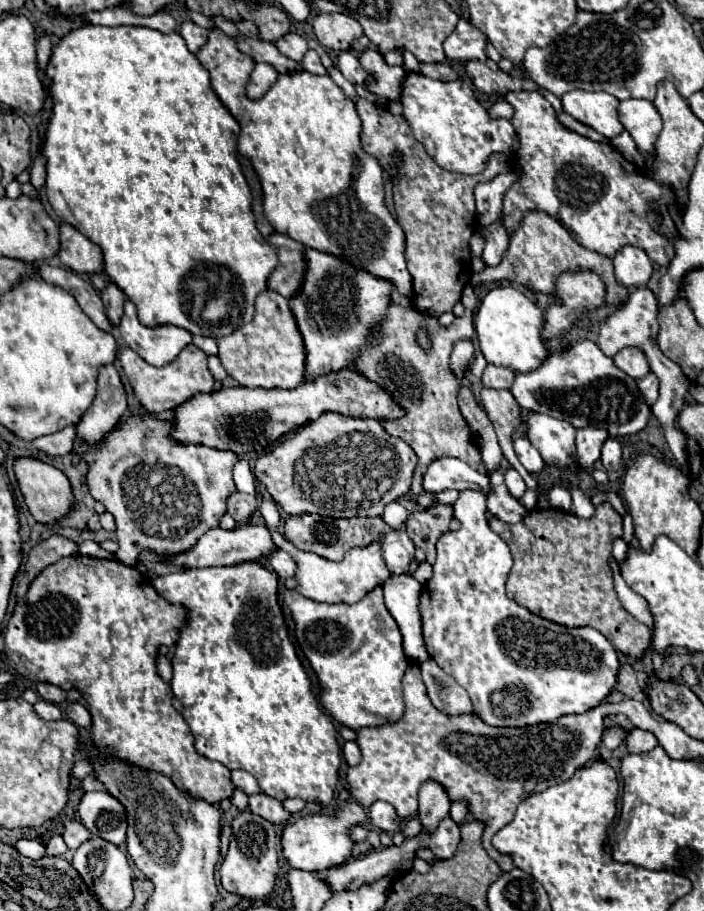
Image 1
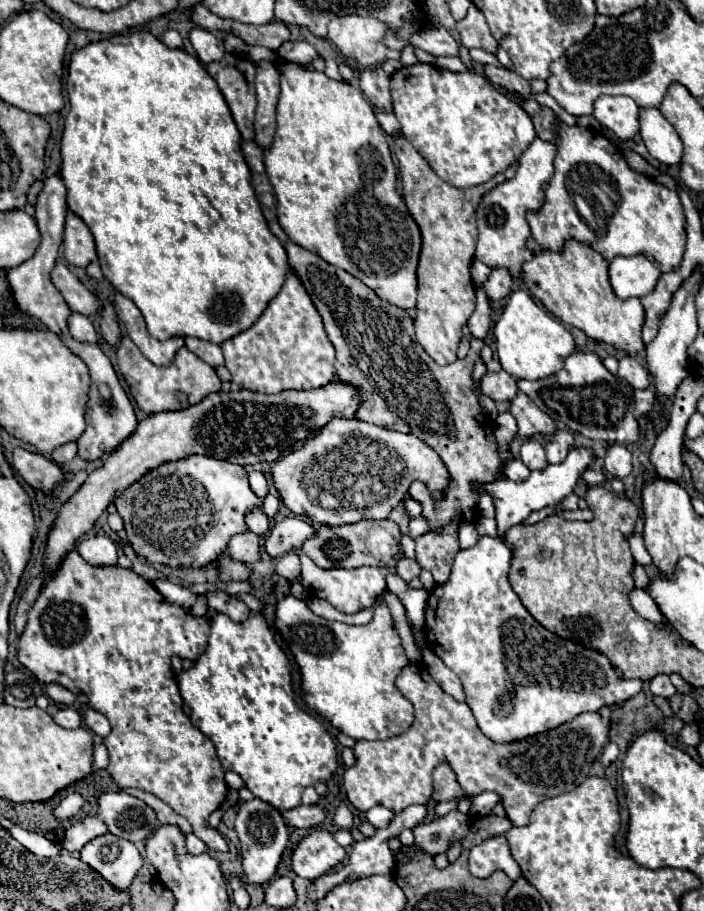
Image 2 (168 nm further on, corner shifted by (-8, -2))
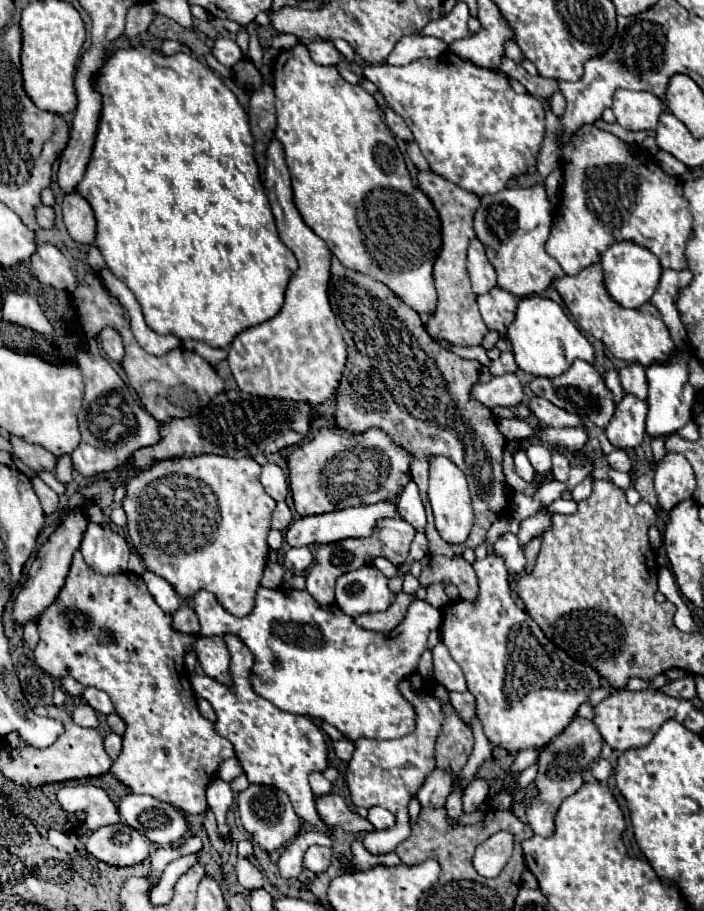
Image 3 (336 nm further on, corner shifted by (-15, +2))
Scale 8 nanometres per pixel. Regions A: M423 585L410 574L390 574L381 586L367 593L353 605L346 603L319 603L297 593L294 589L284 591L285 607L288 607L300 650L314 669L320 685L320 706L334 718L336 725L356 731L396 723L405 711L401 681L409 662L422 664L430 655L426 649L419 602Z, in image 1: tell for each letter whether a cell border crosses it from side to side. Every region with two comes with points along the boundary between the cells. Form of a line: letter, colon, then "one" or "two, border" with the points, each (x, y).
A: two, border (381, 586), (384, 604), (396, 623), (400, 633), (403, 654), (409, 661)

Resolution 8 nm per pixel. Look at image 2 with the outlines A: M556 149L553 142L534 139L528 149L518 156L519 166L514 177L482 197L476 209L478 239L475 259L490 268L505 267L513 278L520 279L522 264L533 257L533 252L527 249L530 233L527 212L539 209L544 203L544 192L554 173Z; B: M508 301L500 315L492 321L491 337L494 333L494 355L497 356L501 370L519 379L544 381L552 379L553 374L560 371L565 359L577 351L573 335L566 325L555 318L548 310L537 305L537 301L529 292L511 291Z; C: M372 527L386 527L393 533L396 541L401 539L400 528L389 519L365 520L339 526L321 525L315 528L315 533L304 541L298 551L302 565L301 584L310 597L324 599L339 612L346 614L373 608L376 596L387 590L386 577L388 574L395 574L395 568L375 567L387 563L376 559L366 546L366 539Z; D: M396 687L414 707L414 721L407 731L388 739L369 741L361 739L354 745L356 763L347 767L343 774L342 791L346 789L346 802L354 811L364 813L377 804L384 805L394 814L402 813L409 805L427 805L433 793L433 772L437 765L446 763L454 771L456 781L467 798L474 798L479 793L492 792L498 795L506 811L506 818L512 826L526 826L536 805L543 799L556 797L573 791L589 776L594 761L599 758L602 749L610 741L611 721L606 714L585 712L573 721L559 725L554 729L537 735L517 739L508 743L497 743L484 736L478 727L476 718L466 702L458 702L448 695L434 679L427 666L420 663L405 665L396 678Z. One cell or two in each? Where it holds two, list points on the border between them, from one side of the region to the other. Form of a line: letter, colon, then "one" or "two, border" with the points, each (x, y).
A: one
B: one
C: two, border (300, 552), (304, 552), (319, 566), (324, 568), (374, 566)
D: one

